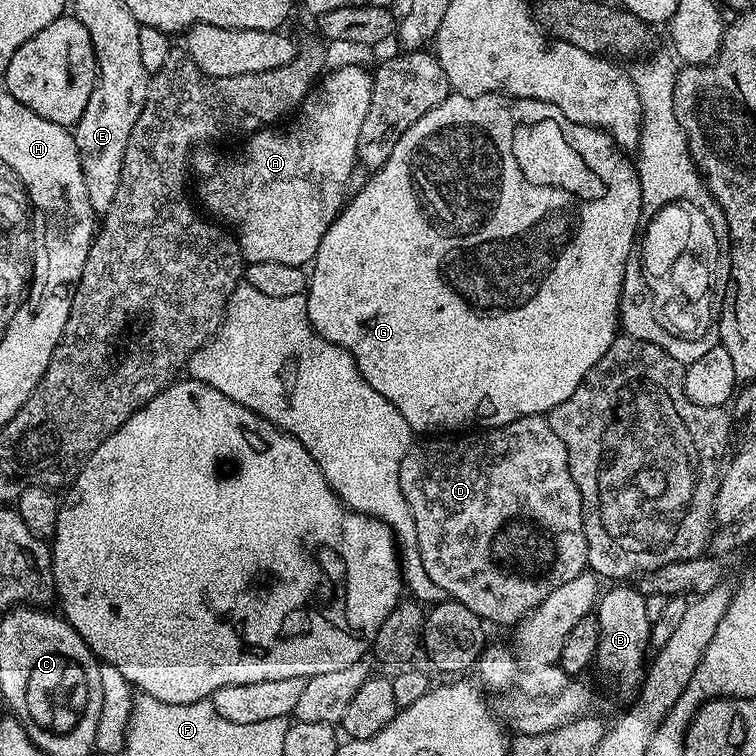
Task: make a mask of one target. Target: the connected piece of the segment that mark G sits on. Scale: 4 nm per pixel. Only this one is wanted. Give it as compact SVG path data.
M488 92L484 96L458 96L450 94L430 114L422 114L402 138L398 138L398 146L394 146L394 154L390 154L381 168L375 169L369 175L366 186L358 190L358 194L351 197L336 216L336 221L326 230L322 238L322 246L318 246L315 258L310 265L310 275L308 277L308 287L306 295L308 297L308 316L314 326L314 330L324 340L329 340L331 344L337 344L339 348L344 348L354 358L362 378L382 398L386 398L406 418L406 422L412 427L416 434L456 434L461 430L483 430L485 428L497 428L503 424L514 422L518 418L527 416L544 416L551 412L554 406L566 402L574 390L578 390L580 383L586 378L586 374L595 364L600 361L602 354L610 350L610 346L616 341L618 335L618 321L620 318L620 295L622 294L622 282L626 274L626 262L630 259L632 248L638 239L638 229L640 222L640 176L636 172L636 165L630 159L627 160L625 153L617 148L615 142L607 132L601 128L591 128L578 122L570 122L562 110L558 110L556 104L542 102L541 100L531 100L530 98L518 98L517 96L506 96L498 92Z

